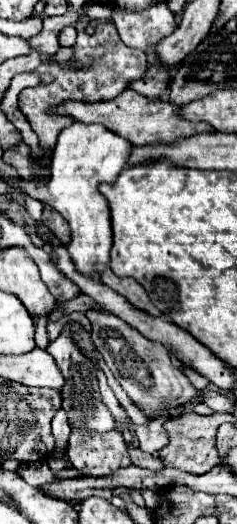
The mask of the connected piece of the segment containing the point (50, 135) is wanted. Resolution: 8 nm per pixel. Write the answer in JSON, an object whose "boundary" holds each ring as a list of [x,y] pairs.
{"boundary":[[[80,17],[76,31],[78,31],[78,41],[74,45],[74,59],[82,61],[82,69],[62,69],[58,65],[51,63],[42,63],[35,71],[52,73],[56,79],[50,85],[38,85],[32,89],[24,89],[20,93],[20,111],[26,115],[26,119],[30,121],[32,129],[36,131],[36,135],[40,137],[40,147],[44,149],[54,149],[58,133],[72,125],[74,121],[70,117],[58,117],[52,111],[68,101],[68,99],[76,99],[76,101],[106,101],[106,99],[114,99],[118,97],[126,87],[128,81],[132,79],[140,79],[146,71],[146,55],[140,49],[130,49],[120,41],[120,35],[114,27],[114,23],[110,19],[104,19],[98,23],[96,33],[94,35],[86,35],[84,31],[84,19]]]}

